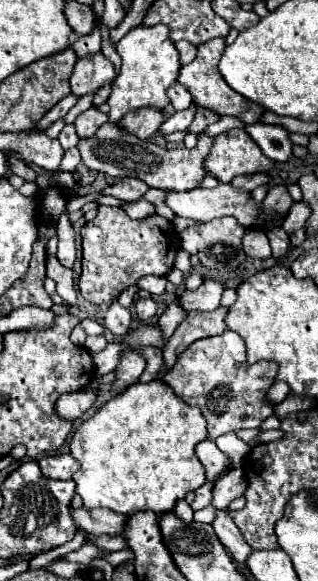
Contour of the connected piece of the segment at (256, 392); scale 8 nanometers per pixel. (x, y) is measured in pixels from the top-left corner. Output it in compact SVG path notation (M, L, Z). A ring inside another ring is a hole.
M226 330L224 334L190 344L162 380L180 400L202 410L202 416L208 422L208 438L214 440L220 434L240 428L260 428L260 424L274 414L274 406L268 402L266 392L274 384L276 374L278 364L248 364L244 342L236 332Z

